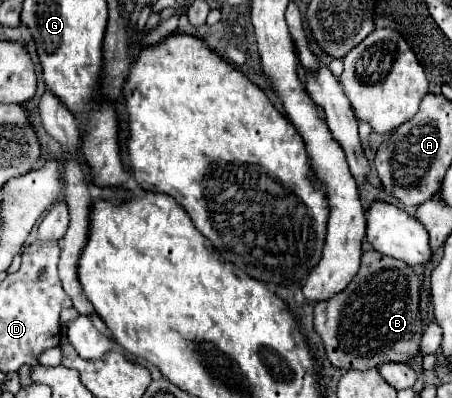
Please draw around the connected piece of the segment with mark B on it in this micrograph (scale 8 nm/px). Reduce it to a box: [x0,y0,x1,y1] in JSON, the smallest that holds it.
[314,251,424,371]

